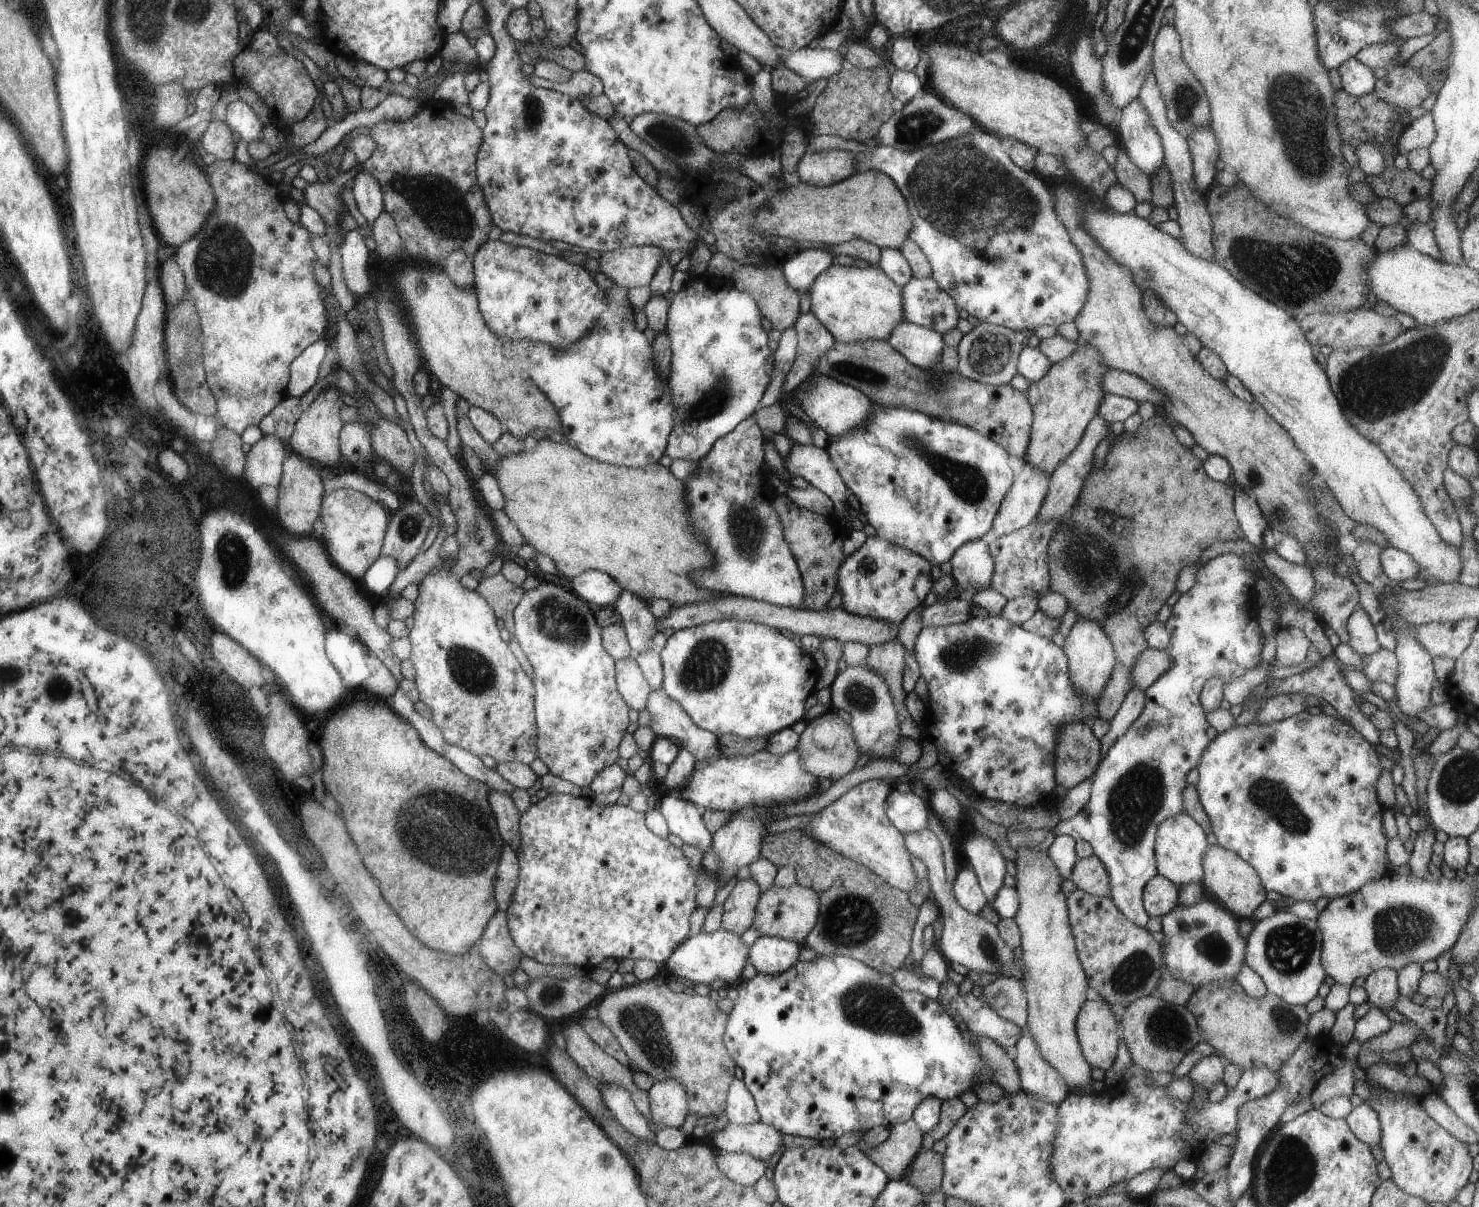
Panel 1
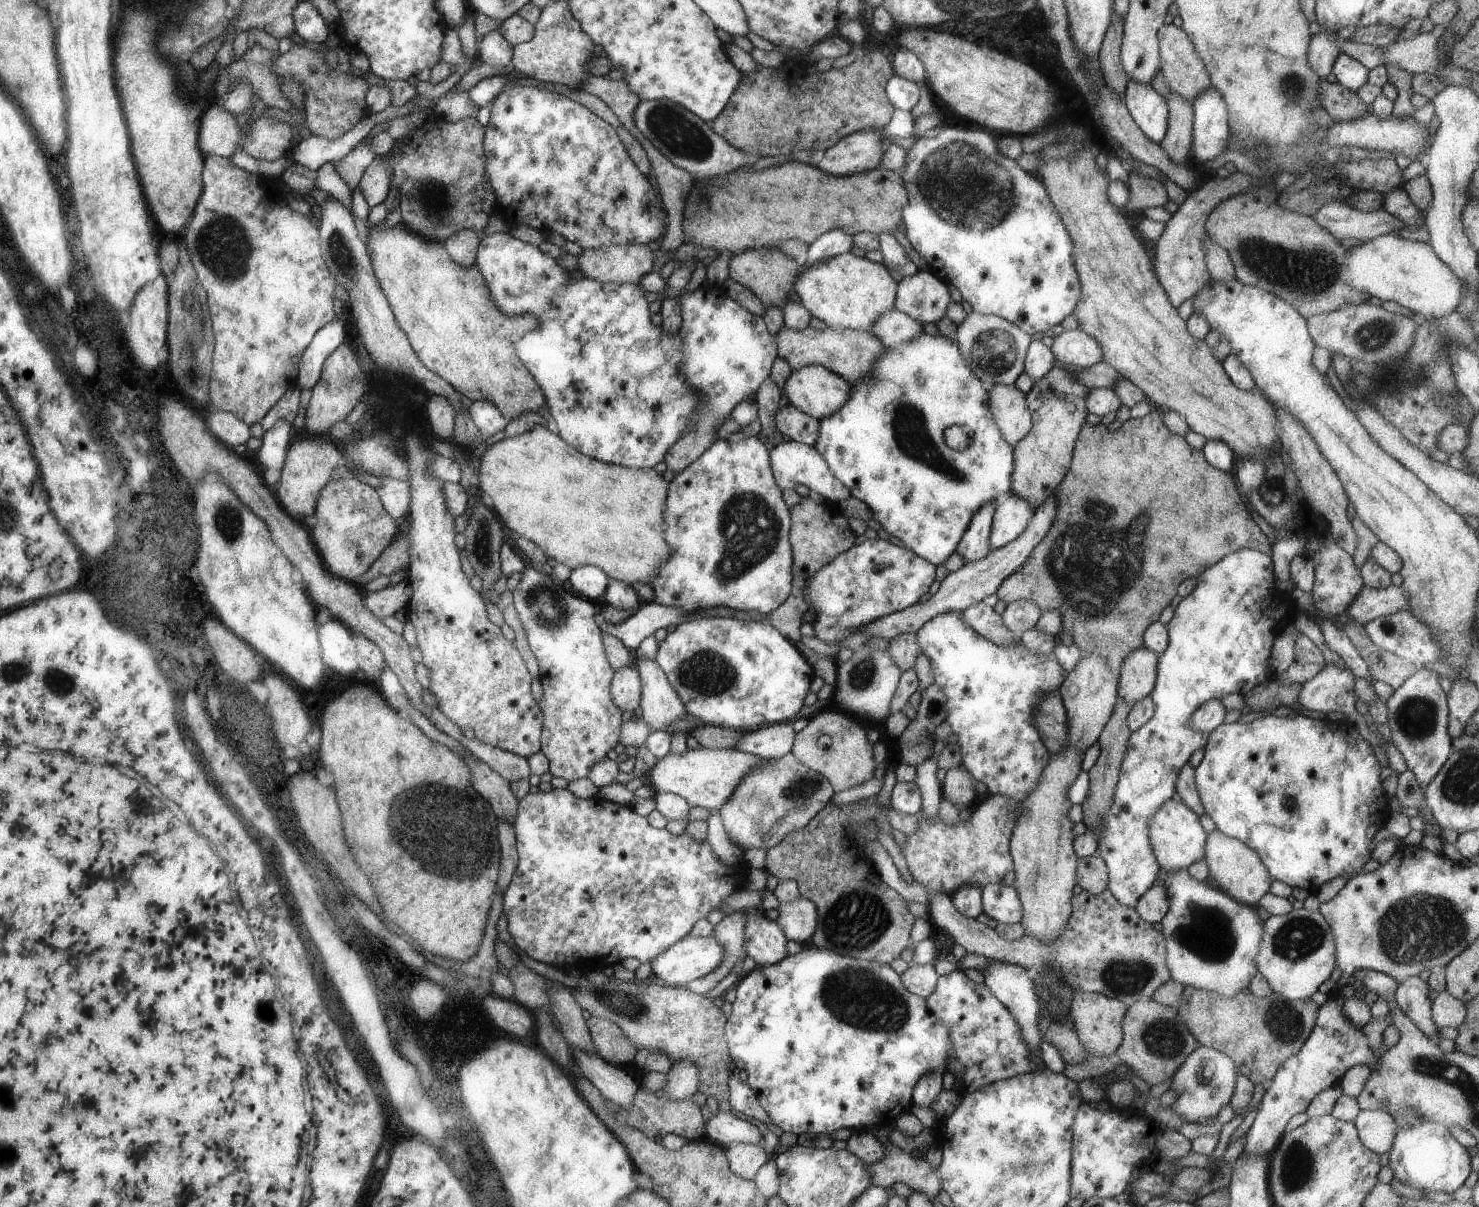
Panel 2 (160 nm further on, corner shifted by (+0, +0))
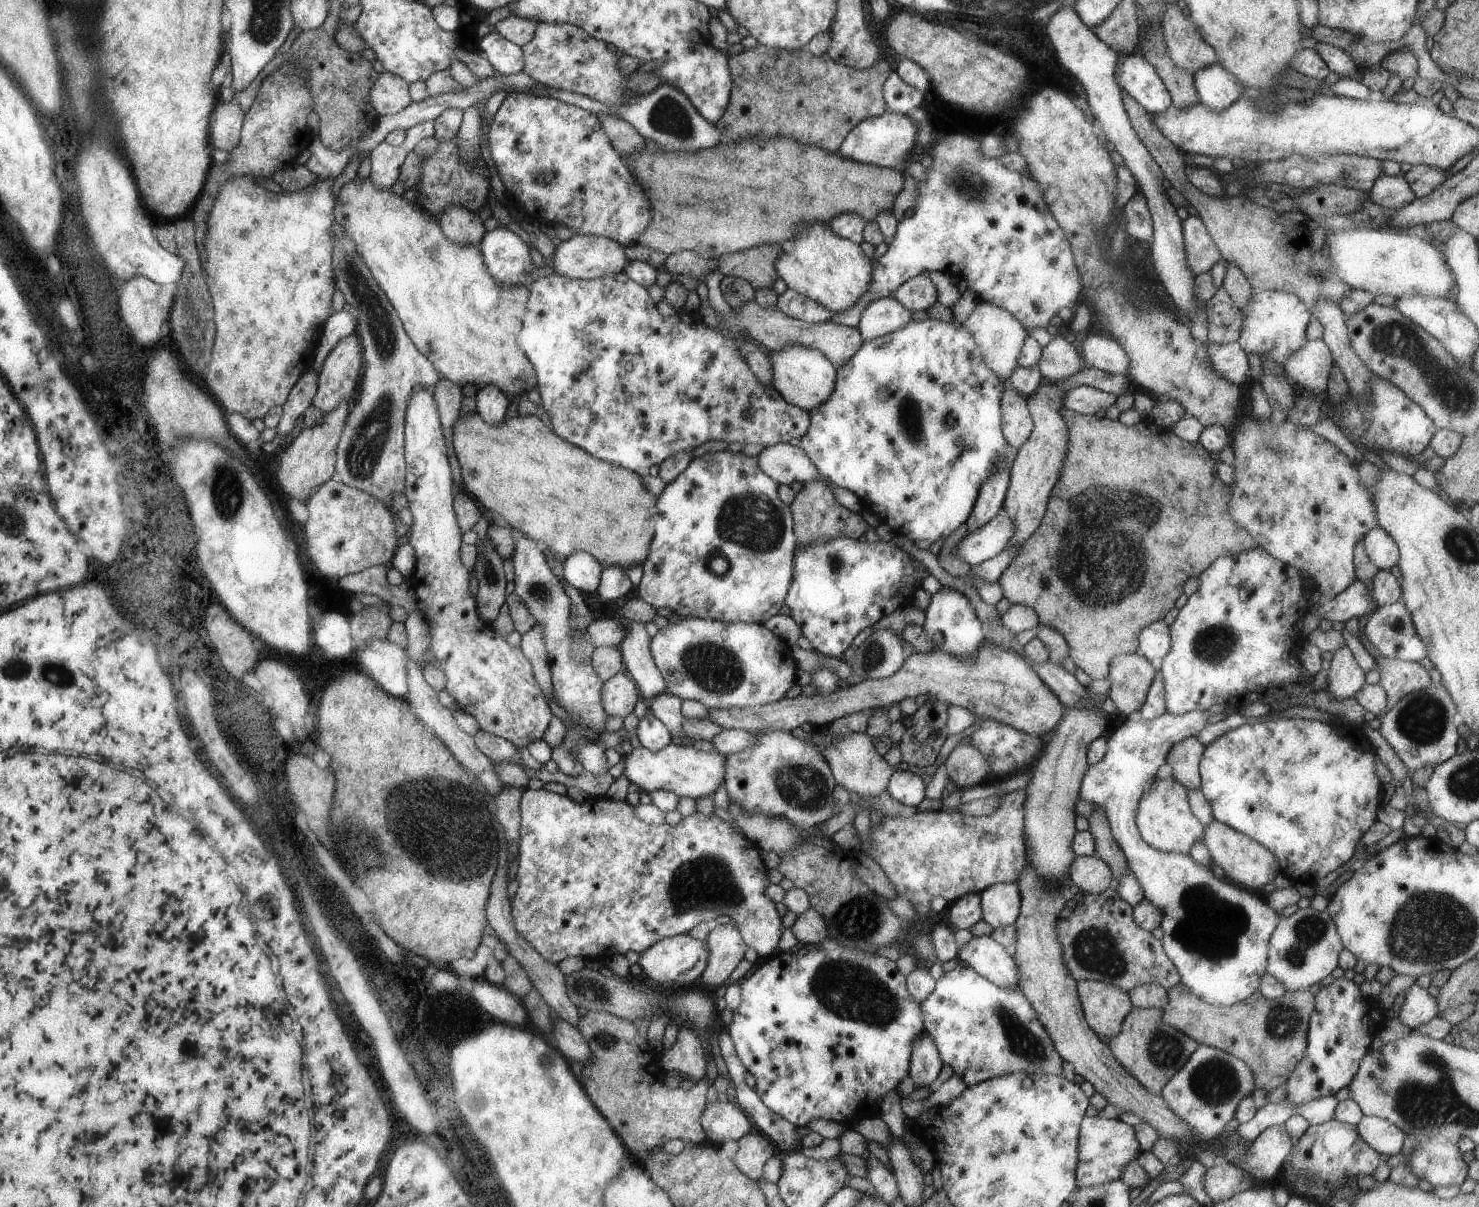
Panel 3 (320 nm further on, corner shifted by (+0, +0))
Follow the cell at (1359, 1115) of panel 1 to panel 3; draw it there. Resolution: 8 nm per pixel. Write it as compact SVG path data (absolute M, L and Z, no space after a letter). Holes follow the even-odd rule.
M1364 1117L1357 1124L1358 1134L1384 1158L1401 1152L1405 1134L1391 1122L1378 1117Z

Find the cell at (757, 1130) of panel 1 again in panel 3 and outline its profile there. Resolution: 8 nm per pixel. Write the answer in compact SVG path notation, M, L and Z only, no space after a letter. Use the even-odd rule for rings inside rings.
M719 1099L712 1104L707 1104L701 1122L708 1140L712 1140L716 1145L738 1141L739 1138L752 1132L752 1124L742 1112L742 1108Z

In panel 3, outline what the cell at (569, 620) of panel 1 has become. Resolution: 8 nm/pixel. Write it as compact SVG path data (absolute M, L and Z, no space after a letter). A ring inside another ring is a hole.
M518 535L511 559L514 563L514 593L518 595L518 598L523 599L525 605L535 615L536 623L542 627L548 664L551 670L550 685L560 700L560 704L558 703L559 715L566 724L562 742L551 750L551 758L556 761L559 770L565 775L577 777L583 771L583 766L575 758L575 750L579 749L579 746L584 743L590 743L592 735L598 736L602 731L606 731L608 714L602 704L604 681L596 674L594 667L591 665L591 660L577 663L572 658L572 629L569 619L571 600L564 586L562 586L562 582L552 574L546 556L538 548L538 541Z

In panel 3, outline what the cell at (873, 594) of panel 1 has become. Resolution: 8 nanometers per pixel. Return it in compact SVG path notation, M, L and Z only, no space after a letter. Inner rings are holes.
M850 537L820 539L805 547L797 544L794 578L785 604L814 651L841 658L864 628L874 626L896 608L912 604L914 593L929 575L923 564L893 542L860 542Z

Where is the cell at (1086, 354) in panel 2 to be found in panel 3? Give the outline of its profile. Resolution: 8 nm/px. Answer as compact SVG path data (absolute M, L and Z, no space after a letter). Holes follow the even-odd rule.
M1090 334L1082 342L1082 354L1086 365L1128 378L1127 372L1131 365L1128 353L1112 338Z

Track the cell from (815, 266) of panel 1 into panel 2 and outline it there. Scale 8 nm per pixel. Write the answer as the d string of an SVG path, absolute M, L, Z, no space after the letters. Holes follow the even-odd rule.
M830 230L830 232L820 236L817 241L809 245L810 248L806 253L806 259L801 261L800 265L803 268L808 268L812 264L826 262L828 259L834 258L834 256L850 252L854 247L852 238L853 236L846 234L844 230Z

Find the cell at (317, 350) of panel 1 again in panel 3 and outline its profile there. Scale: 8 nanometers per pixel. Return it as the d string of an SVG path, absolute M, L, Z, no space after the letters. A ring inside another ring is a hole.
M341 310L332 314L323 328L322 340L320 340L315 350L313 364L320 370L321 364L328 356L331 348L346 335L352 334L357 330L356 316L348 310Z

